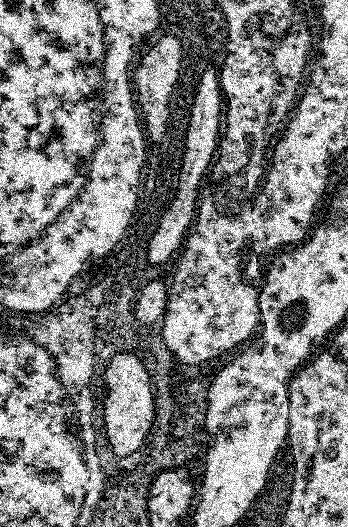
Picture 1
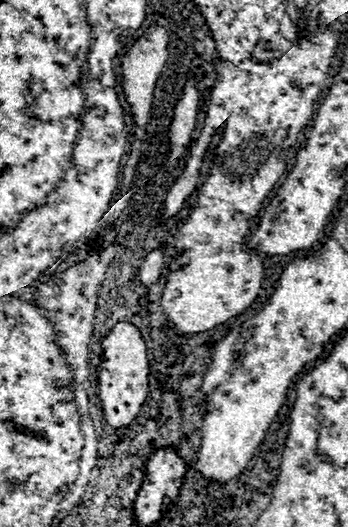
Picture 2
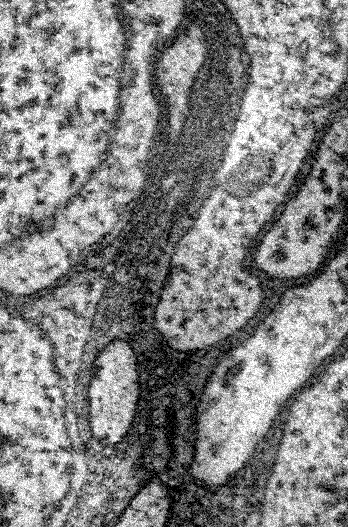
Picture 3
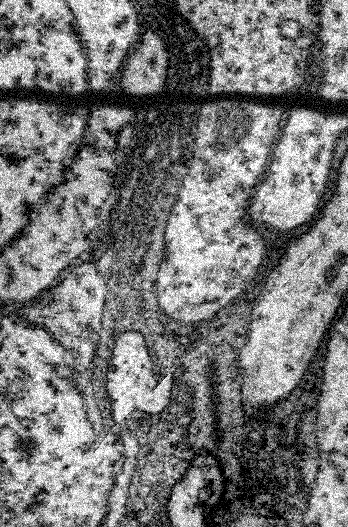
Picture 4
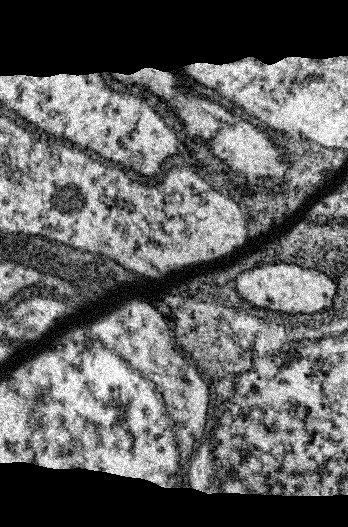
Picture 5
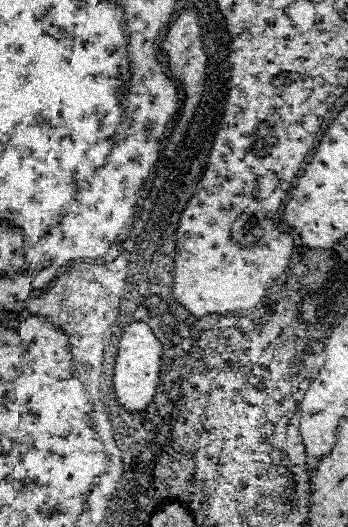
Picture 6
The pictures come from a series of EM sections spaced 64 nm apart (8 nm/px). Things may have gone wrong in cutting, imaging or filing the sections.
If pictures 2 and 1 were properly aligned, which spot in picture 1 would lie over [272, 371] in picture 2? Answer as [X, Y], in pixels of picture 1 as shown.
[277, 395]

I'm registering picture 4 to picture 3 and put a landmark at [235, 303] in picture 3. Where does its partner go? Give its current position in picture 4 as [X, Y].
[234, 265]

